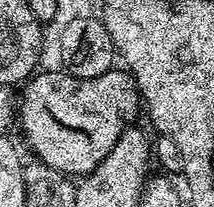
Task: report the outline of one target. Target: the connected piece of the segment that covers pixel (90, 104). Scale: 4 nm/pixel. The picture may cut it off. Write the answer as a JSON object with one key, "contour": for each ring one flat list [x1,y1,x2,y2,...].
{"contour":[[121,67,91,79,73,77,64,71,41,72,34,72,19,93,21,133,36,160,80,179,115,147,119,135,132,122,129,120,142,108,137,81,132,73]]}

